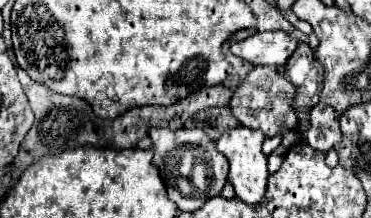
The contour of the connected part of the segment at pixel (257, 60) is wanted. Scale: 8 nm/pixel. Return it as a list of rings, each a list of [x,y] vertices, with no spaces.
[[[281,30],[275,32],[261,32],[253,34],[237,44],[231,46],[231,52],[243,60],[249,60],[251,64],[273,64],[273,66],[285,66],[287,58],[295,52],[297,42]]]

